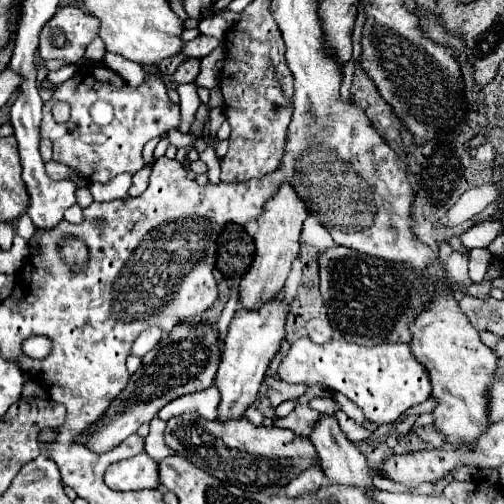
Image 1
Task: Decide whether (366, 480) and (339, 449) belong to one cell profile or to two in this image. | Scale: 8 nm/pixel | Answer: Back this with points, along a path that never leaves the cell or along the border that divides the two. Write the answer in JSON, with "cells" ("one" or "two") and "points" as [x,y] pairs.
{"cells":"one","points":[[350,477]]}

